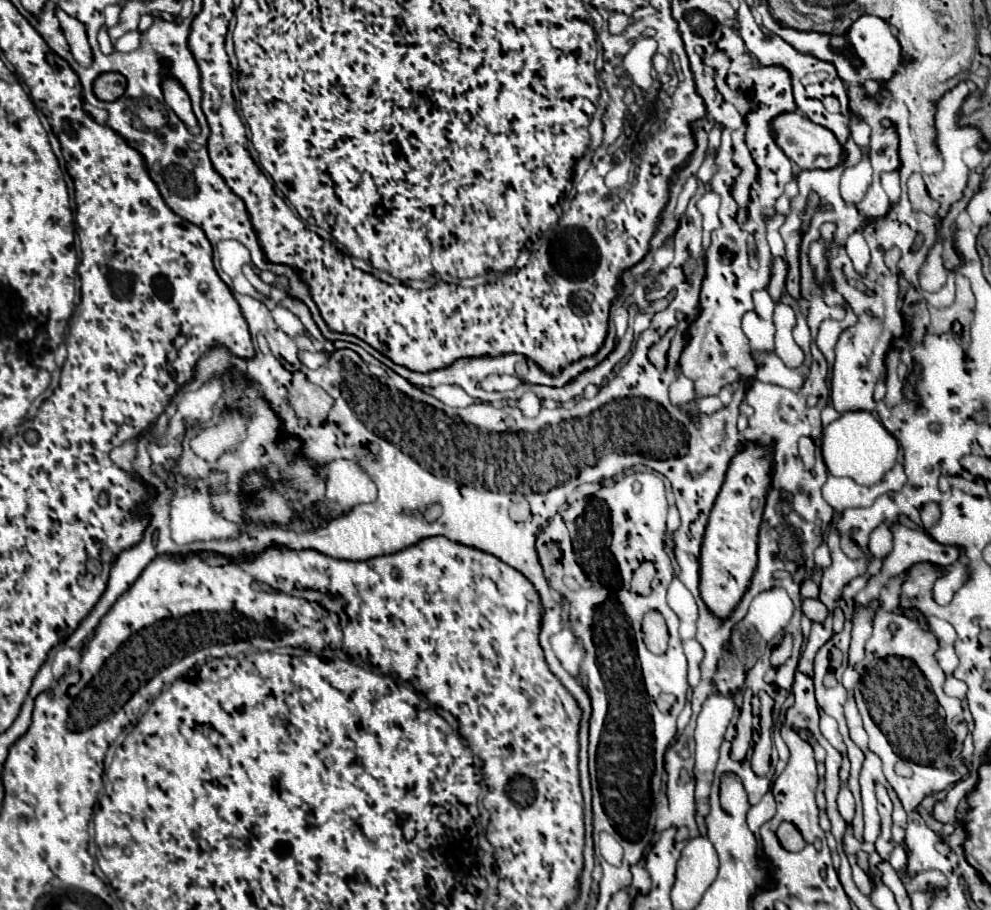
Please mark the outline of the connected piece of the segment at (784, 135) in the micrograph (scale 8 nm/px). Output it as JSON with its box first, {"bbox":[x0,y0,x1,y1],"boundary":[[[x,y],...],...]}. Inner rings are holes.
{"bbox":[773,111,845,169],"boundary":[[[801,111],[779,115],[773,121],[773,131],[775,131],[775,137],[777,137],[777,145],[801,169],[833,169],[833,167],[837,167],[845,161],[845,149],[837,141],[837,137],[829,129],[815,125],[813,121],[803,117]]]}

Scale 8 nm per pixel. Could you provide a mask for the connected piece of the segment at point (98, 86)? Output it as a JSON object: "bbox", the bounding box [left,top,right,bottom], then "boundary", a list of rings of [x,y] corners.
{"bbox":[95,73,125,101],"boundary":[[[103,73],[95,79],[95,97],[101,101],[117,101],[125,93],[125,77],[119,73]]]}

